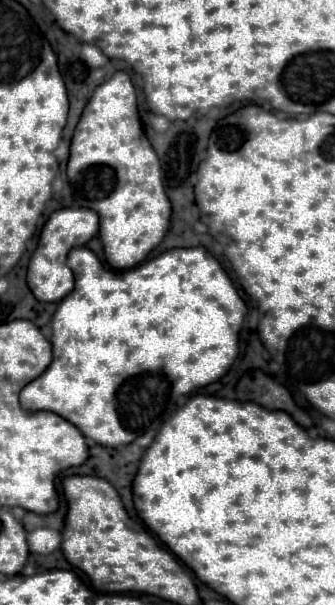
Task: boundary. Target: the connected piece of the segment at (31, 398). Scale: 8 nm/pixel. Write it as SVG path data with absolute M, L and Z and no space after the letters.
M77 247L77 249L69 251L67 267L75 275L75 289L59 303L59 307L57 307L57 311L55 311L55 315L51 319L51 329L53 329L53 337L51 337L53 361L45 369L43 375L39 375L37 379L33 379L31 383L27 383L21 389L19 401L21 401L23 409L27 409L27 411L51 411L51 413L57 413L63 419L71 421L83 435L95 439L103 447L127 445L135 437L145 433L147 429L159 429L161 423L165 423L165 419L169 419L169 415L173 415L173 411L177 411L177 403L175 403L177 397L189 395L193 389L205 387L205 385L221 379L225 375L225 371L231 367L231 363L235 361L235 357L239 353L239 345L237 345L239 343L239 329L243 325L247 307L245 307L243 299L239 297L239 293L235 291L231 279L227 277L223 267L219 265L219 261L205 247L171 249L171 251L165 251L165 253L161 253L159 257L151 259L147 263L141 263L135 269L129 269L129 271L105 269L93 251L89 251L87 247Z

